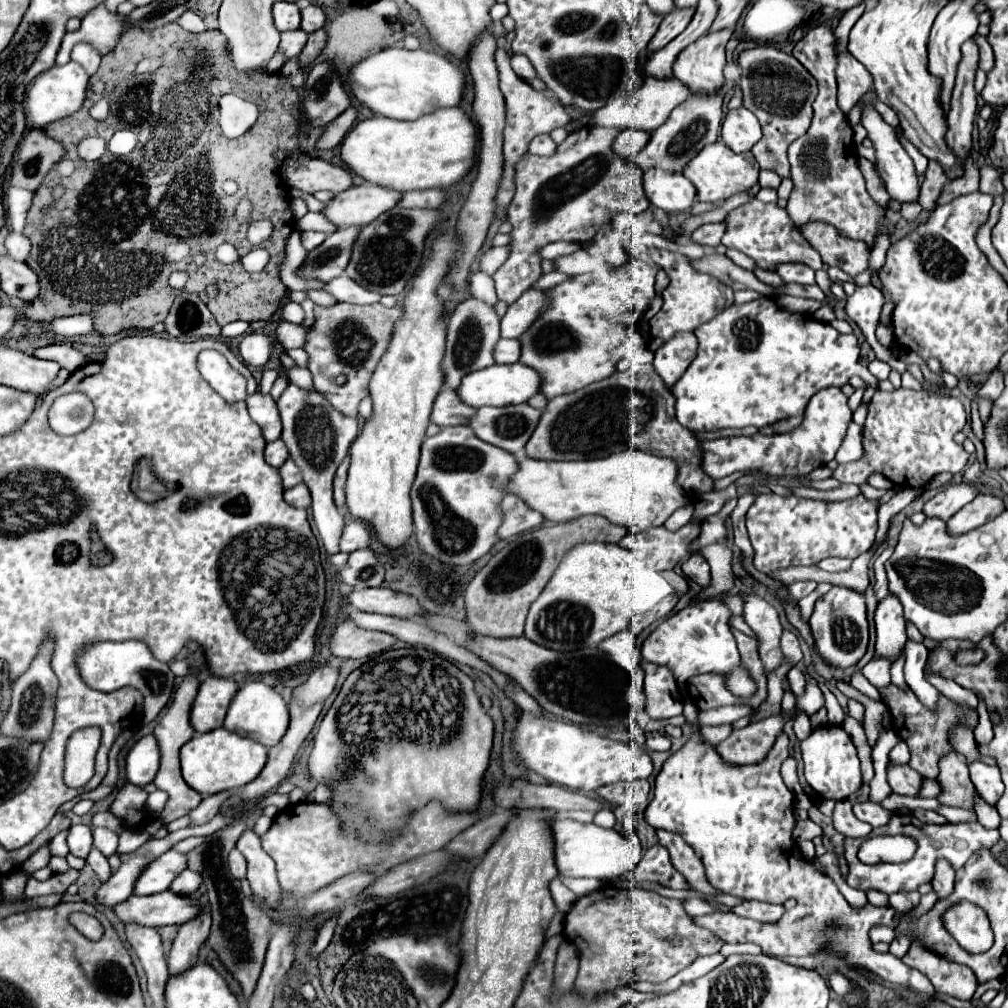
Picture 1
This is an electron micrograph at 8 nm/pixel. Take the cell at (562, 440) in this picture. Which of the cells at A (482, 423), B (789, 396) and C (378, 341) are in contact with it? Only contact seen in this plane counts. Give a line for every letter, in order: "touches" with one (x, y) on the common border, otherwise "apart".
A: touches (533, 431)
B: touches (676, 416)
C: apart

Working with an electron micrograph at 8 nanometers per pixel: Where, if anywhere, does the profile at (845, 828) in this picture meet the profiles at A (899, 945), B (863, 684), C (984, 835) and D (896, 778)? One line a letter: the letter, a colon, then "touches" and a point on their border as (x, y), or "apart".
A: apart
B: apart
C: touches (855, 837)
D: apart

